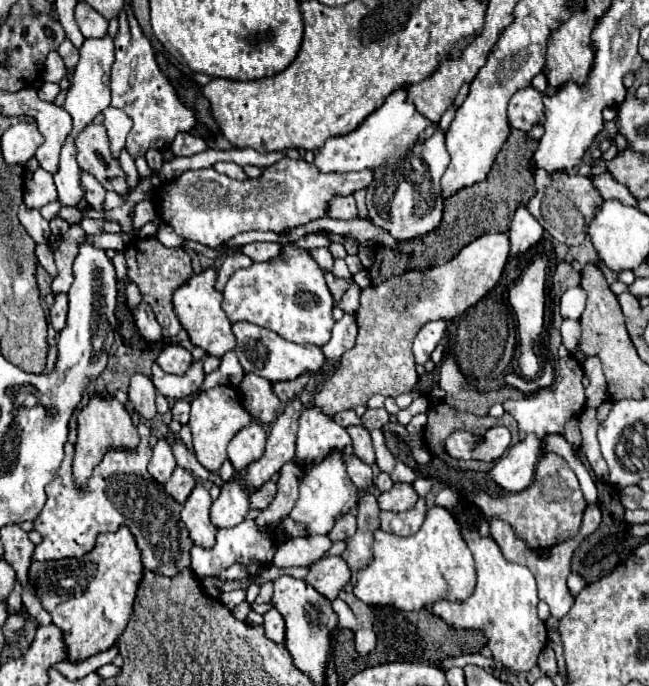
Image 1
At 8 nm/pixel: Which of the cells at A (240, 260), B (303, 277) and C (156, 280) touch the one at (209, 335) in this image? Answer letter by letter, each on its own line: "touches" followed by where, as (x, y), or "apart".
A: touches (215, 282)
B: touches (223, 309)
C: touches (172, 302)

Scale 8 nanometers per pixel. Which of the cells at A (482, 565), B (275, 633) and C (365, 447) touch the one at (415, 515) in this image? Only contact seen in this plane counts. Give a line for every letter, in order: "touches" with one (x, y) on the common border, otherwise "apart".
A: apart
B: apart
C: apart

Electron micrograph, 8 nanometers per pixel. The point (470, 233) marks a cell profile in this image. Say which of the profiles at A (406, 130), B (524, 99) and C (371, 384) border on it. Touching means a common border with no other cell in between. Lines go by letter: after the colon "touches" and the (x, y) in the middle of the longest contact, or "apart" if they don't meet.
A: touches (440, 219)
B: touches (518, 129)
C: touches (459, 251)

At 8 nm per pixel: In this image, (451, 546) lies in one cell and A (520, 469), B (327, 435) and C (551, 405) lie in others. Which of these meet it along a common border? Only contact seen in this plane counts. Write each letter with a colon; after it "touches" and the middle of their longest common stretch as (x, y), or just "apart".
A: apart
B: apart
C: apart

